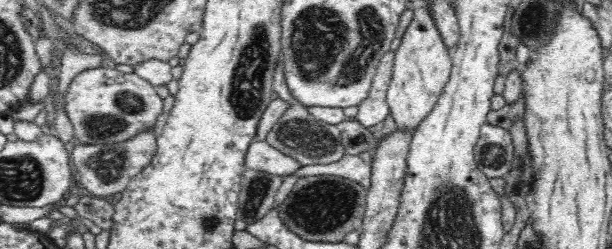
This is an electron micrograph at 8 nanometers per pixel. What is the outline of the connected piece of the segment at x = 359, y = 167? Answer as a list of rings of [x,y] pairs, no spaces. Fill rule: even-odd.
[[[344,154],[340,160],[328,163],[326,166],[318,166],[318,164],[302,166],[294,172],[294,175],[299,178],[319,175],[340,176],[360,183],[364,190],[368,190],[370,188],[371,172],[371,164],[366,164],[360,159],[359,155]]]

